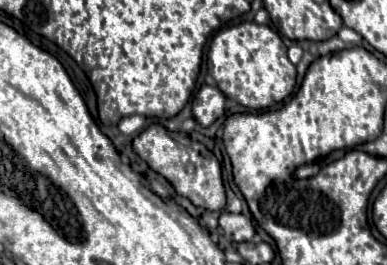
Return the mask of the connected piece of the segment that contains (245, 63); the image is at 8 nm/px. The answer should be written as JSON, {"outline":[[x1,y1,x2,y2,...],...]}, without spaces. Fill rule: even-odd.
{"outline":[[244,21,220,29,210,43,208,67,218,89,248,109,268,109,284,101,296,85,296,67,290,63,280,35,268,25]]}

